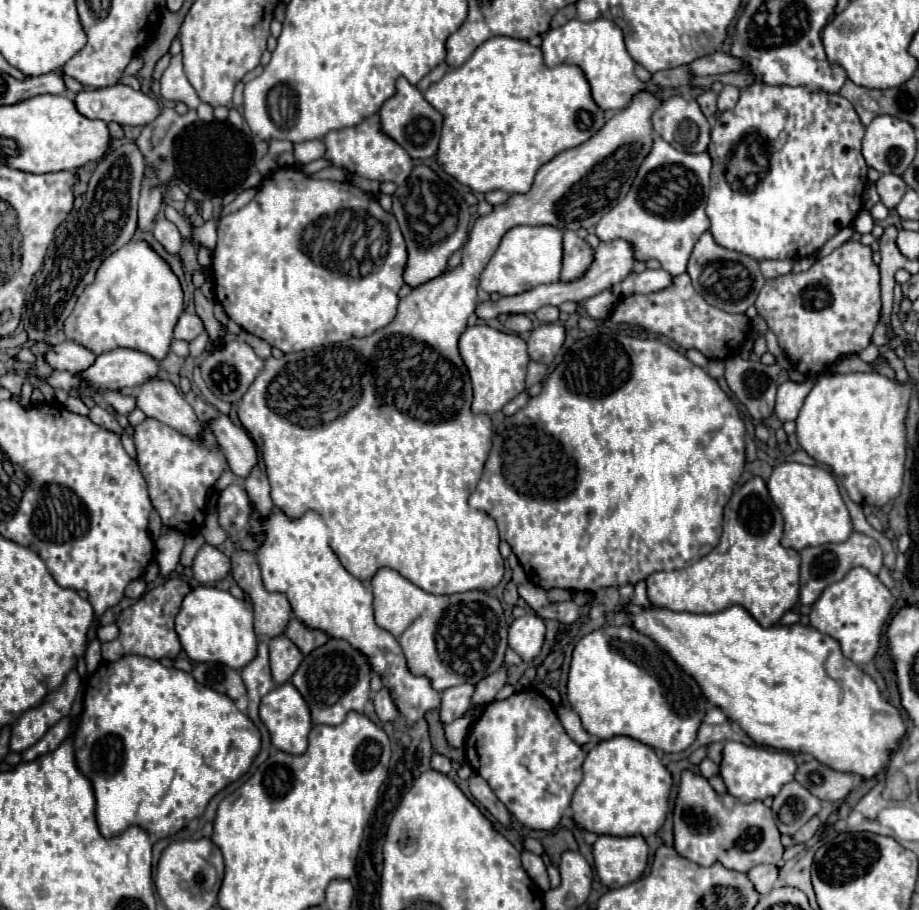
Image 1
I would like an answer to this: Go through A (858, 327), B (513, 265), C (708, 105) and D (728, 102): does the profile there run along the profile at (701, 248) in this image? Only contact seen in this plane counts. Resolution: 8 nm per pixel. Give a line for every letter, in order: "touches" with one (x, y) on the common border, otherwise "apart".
A: touches (759, 294)
B: apart
C: apart
D: apart

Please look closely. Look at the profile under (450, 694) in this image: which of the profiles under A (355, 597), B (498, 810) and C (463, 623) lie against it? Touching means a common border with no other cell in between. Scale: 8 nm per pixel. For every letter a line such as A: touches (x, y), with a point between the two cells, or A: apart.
A: touches (440, 701)
B: apart
C: touches (457, 685)

